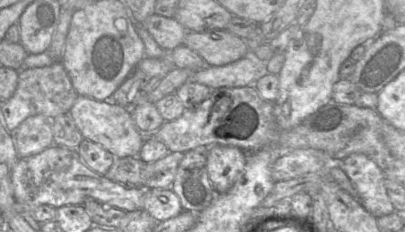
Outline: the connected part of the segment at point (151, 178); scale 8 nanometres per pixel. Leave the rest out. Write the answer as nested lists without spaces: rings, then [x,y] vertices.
[[[170,152],[164,158],[145,164],[141,172],[142,188],[172,189],[183,153]]]

